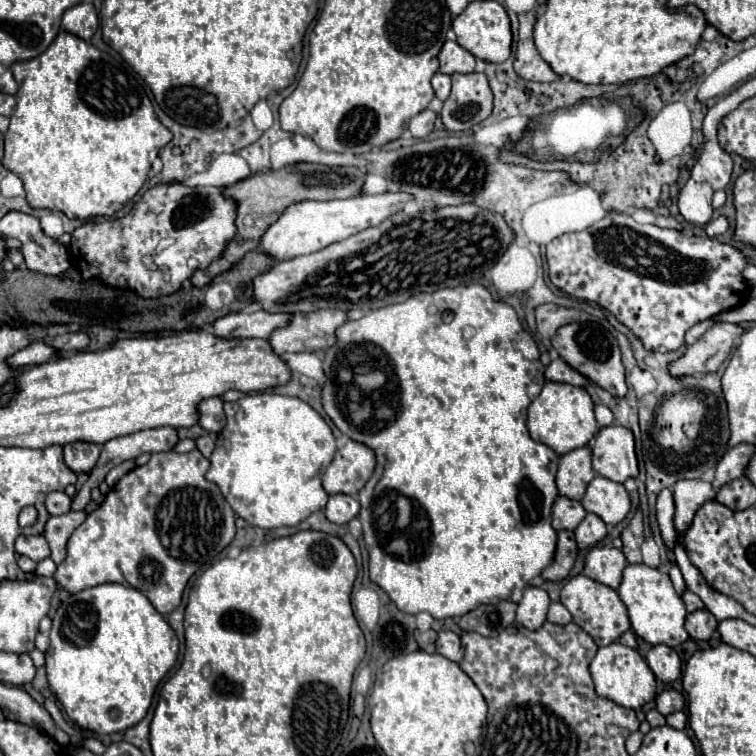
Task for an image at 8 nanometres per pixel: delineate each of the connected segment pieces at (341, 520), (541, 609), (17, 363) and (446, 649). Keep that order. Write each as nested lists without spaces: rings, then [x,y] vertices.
[[[344,493],[330,495],[328,505],[326,505],[326,517],[338,525],[344,525],[350,519],[354,519],[358,515],[358,511],[360,511],[358,499],[352,495],[344,495]]]
[[[526,587],[524,589],[524,597],[518,603],[518,611],[516,611],[516,623],[536,631],[542,627],[542,623],[546,621],[546,613],[548,613],[548,605],[550,605],[550,597],[544,589],[540,587]]]
[[[32,343],[32,345],[24,347],[22,351],[18,351],[16,355],[12,355],[8,363],[12,367],[32,367],[32,365],[46,363],[52,357],[56,357],[56,349],[52,349],[46,343]]]
[[[440,631],[438,633],[438,641],[436,641],[436,651],[444,657],[448,657],[450,661],[460,663],[464,657],[464,649],[460,643],[460,637],[454,631]]]

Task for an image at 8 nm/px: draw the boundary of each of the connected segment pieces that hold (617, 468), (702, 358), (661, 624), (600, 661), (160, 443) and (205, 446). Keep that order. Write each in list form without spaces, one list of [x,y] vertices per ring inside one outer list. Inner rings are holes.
[[[620,425],[602,427],[596,435],[596,441],[592,443],[592,467],[602,477],[618,481],[618,483],[624,483],[628,477],[636,477],[638,475],[638,461],[636,461],[632,431],[626,427],[620,427]]]
[[[716,323],[686,349],[684,357],[670,363],[670,373],[678,377],[718,371],[734,347],[736,335],[742,335],[742,331],[736,323]]]
[[[642,563],[640,565],[626,565],[622,585],[618,587],[618,595],[628,609],[634,633],[638,637],[642,637],[644,641],[648,641],[652,645],[664,643],[668,647],[676,647],[676,645],[684,643],[686,639],[690,639],[688,631],[684,629],[684,619],[686,619],[684,617],[686,615],[684,601],[674,591],[670,577],[664,575],[662,571],[642,565]]]
[[[618,641],[598,649],[596,657],[590,663],[590,673],[594,679],[596,693],[600,697],[606,697],[606,699],[622,705],[622,707],[640,709],[642,705],[650,703],[656,697],[656,677],[652,675],[646,659],[642,659],[636,649],[626,647]]]
[[[174,427],[146,429],[146,431],[138,431],[132,435],[124,435],[124,437],[116,437],[112,441],[108,441],[102,447],[102,453],[100,453],[96,467],[90,471],[88,481],[78,491],[78,495],[74,497],[72,509],[82,511],[90,503],[90,491],[104,481],[104,477],[108,475],[108,471],[112,467],[120,465],[126,459],[134,459],[142,453],[172,451],[176,447],[176,443],[178,443],[178,431]]]
[[[204,435],[204,437],[196,439],[196,445],[198,445],[198,449],[200,449],[200,453],[202,453],[204,457],[210,457],[210,455],[212,455],[212,451],[214,451],[214,441],[216,441],[214,435]]]

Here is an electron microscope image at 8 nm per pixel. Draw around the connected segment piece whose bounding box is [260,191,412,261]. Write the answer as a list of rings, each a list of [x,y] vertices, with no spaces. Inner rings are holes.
[[[404,191],[382,193],[382,195],[362,195],[362,197],[334,199],[334,201],[300,201],[290,205],[282,213],[282,217],[268,227],[268,231],[260,239],[260,245],[268,255],[276,257],[278,261],[314,253],[328,247],[330,243],[348,239],[360,231],[380,225],[384,219],[398,213],[408,201],[412,201],[412,195]]]

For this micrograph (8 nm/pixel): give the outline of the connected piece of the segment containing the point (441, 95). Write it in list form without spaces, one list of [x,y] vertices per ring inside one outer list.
[[[436,73],[432,77],[432,87],[434,87],[434,93],[440,101],[444,101],[448,95],[450,95],[450,75],[444,75],[444,73]]]

